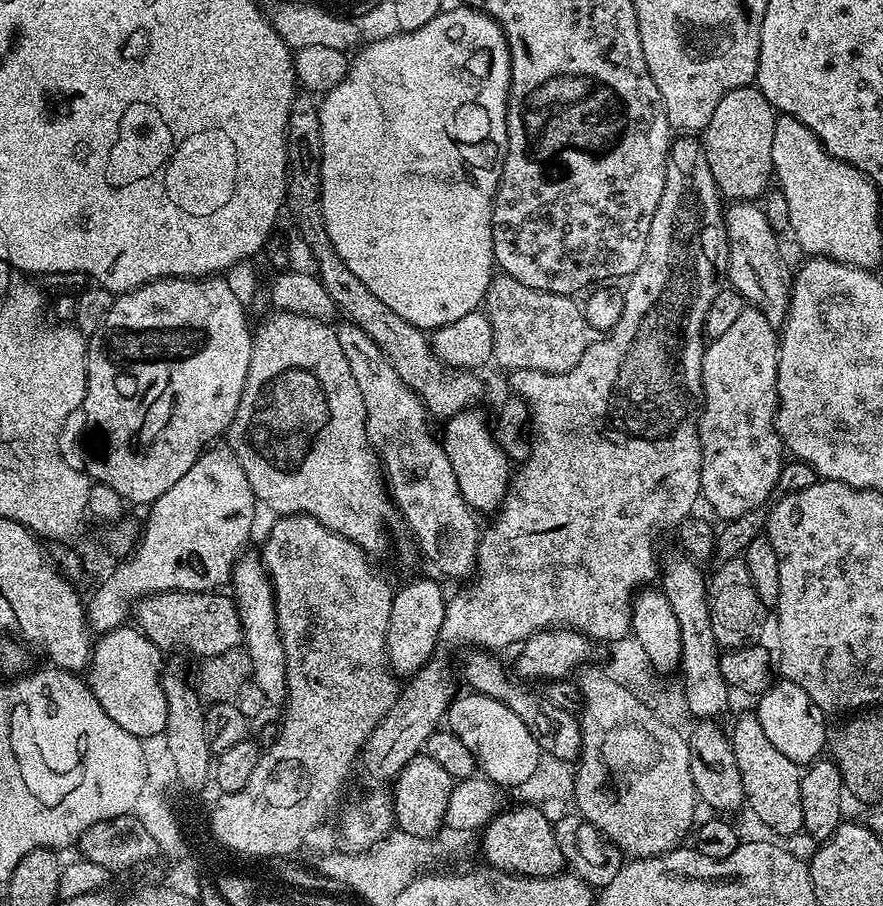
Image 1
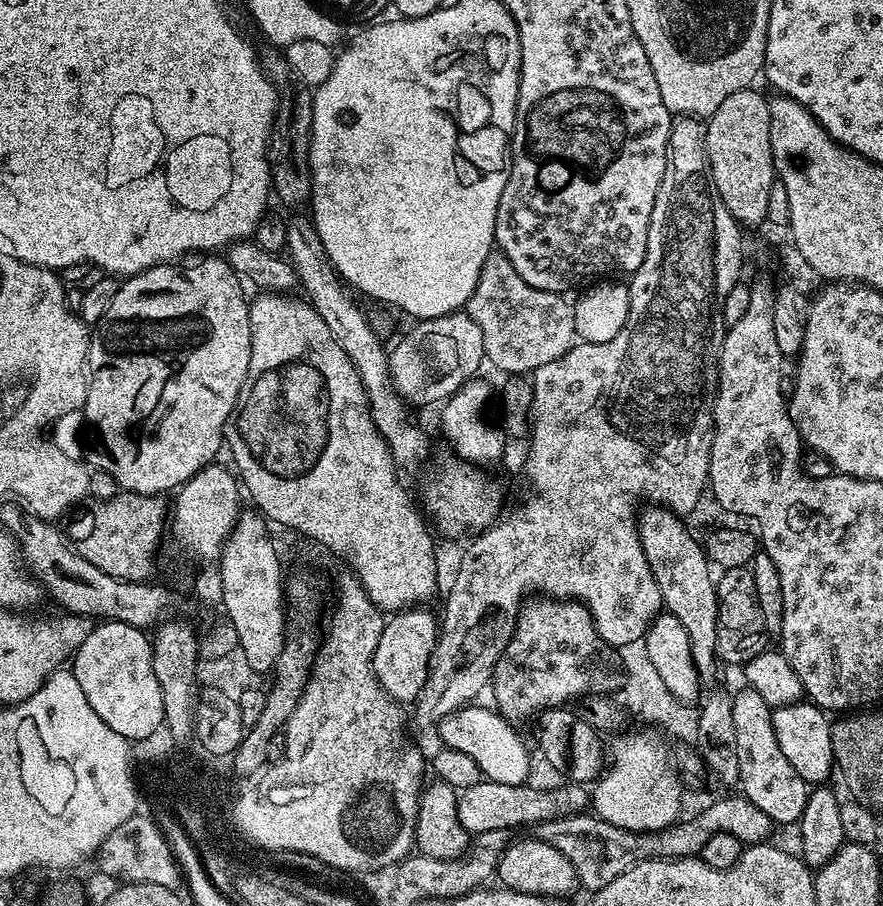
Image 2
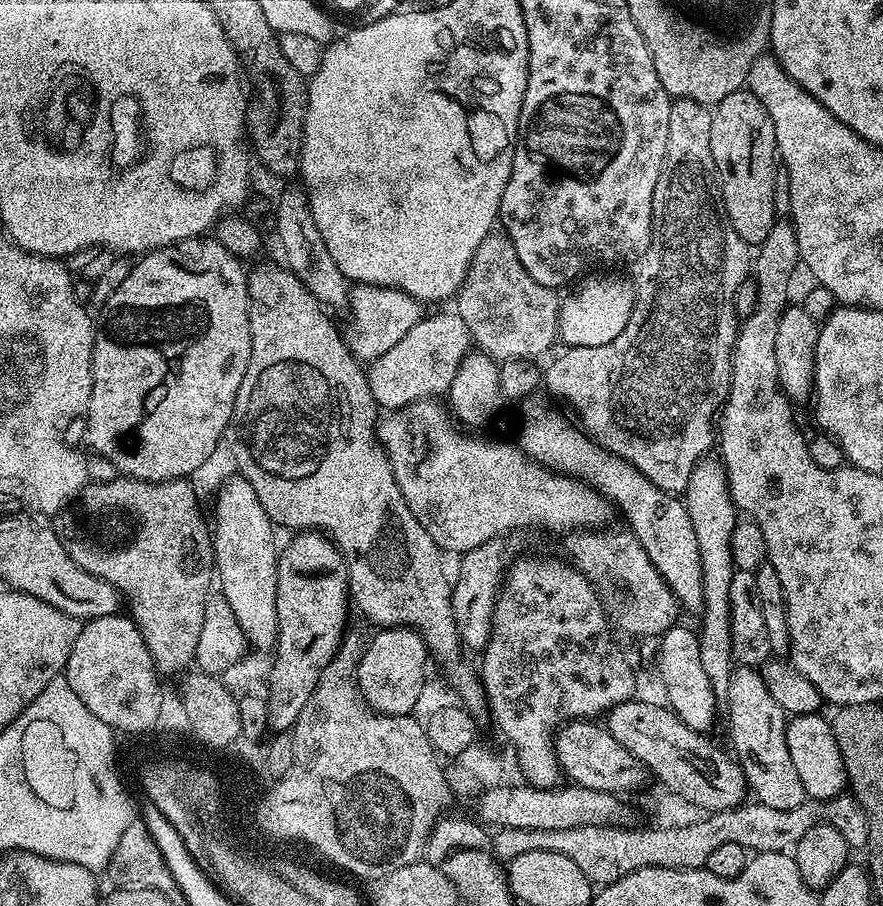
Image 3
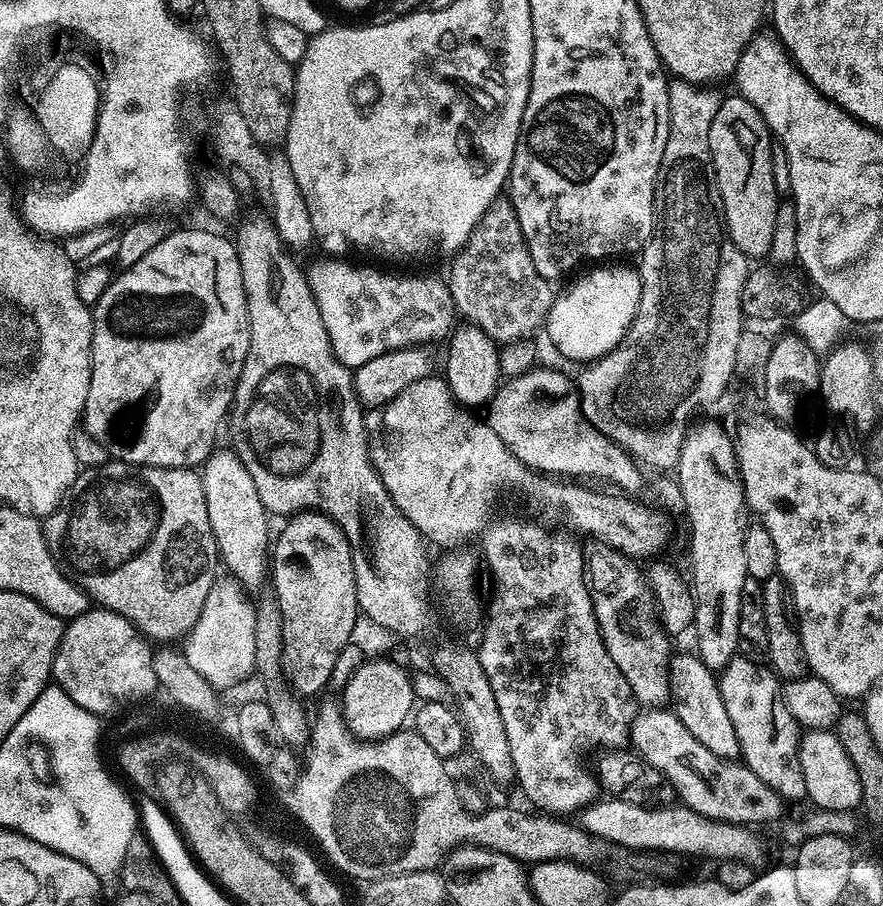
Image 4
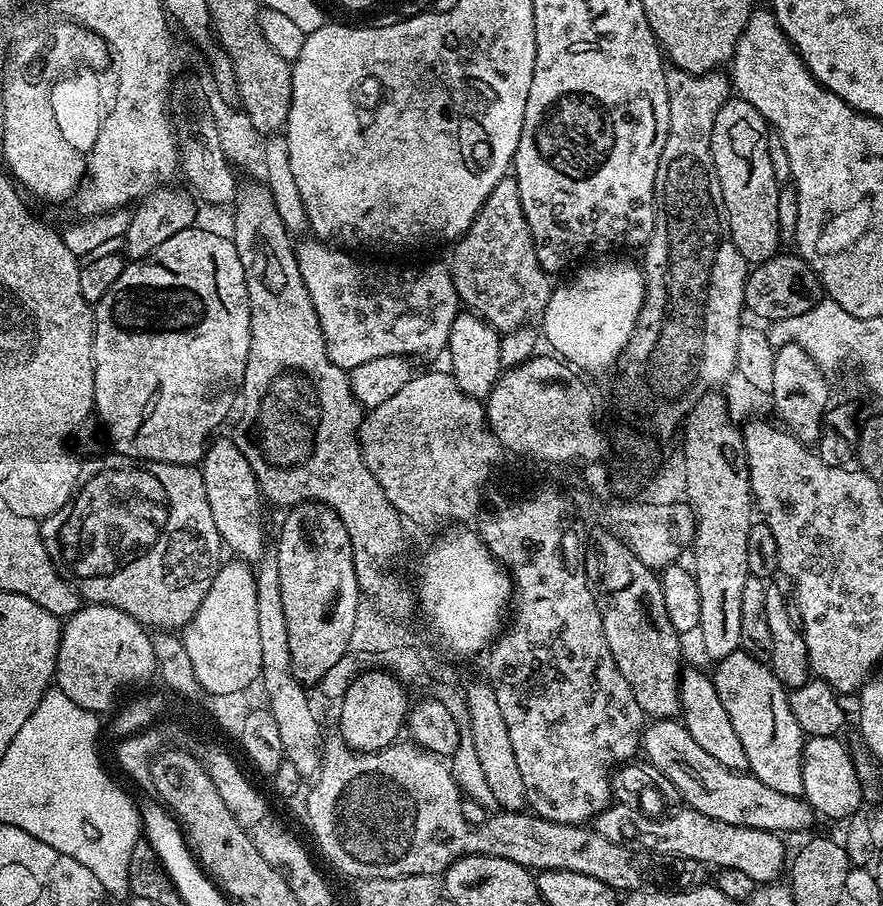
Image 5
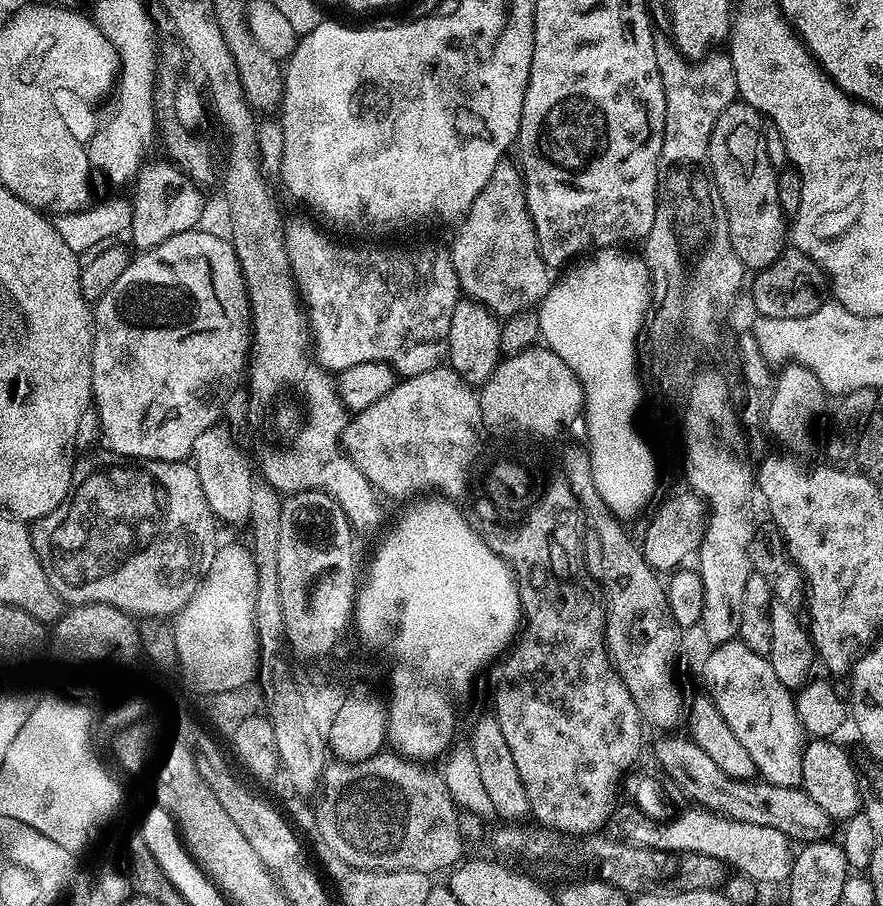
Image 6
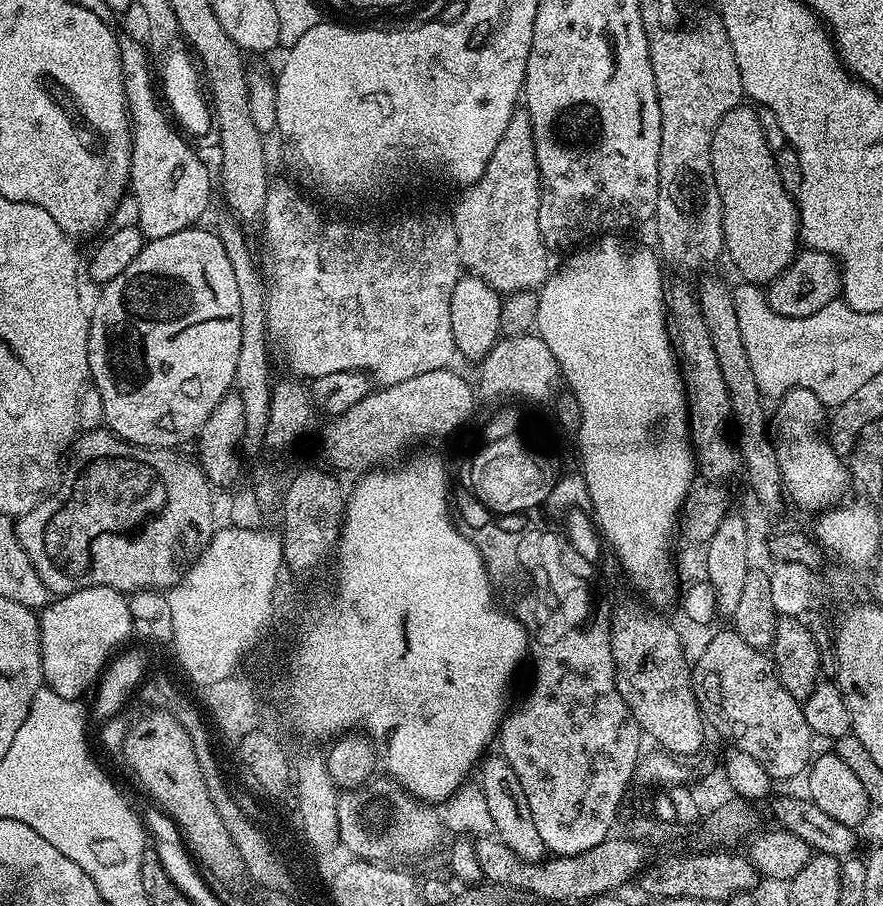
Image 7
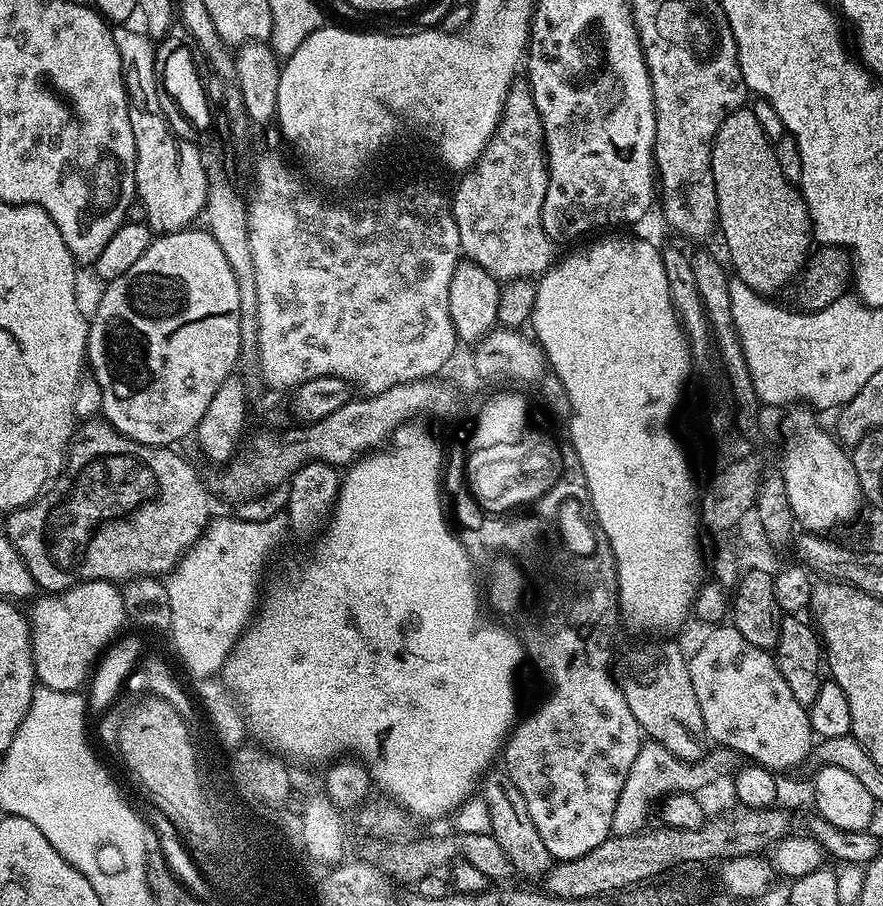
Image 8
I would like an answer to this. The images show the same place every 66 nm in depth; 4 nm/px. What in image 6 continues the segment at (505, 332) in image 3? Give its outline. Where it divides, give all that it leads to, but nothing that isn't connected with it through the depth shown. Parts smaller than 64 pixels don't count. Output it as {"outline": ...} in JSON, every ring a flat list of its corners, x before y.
{"outline":[[502,162,490,174,490,182,474,198,459,221,456,241,450,244,461,293,485,304,497,317,507,318,539,305,548,293,550,266,542,258,540,243,530,218,524,178,515,163]]}

